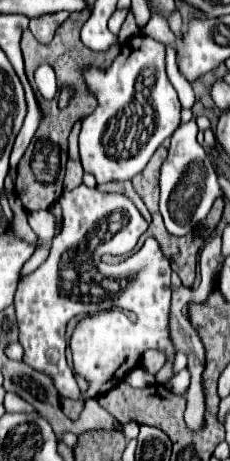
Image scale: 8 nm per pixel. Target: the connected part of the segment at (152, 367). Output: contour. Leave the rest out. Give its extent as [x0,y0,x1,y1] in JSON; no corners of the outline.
[141,351,165,375]

